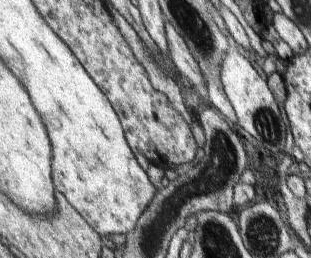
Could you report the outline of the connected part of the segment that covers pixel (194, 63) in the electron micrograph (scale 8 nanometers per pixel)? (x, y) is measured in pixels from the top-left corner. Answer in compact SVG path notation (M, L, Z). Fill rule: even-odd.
M166 19L167 39L170 45L170 55L177 67L178 75L184 75L187 81L198 91L204 104L208 104L208 85L202 75L199 61L190 49L186 40L178 33L178 29Z

